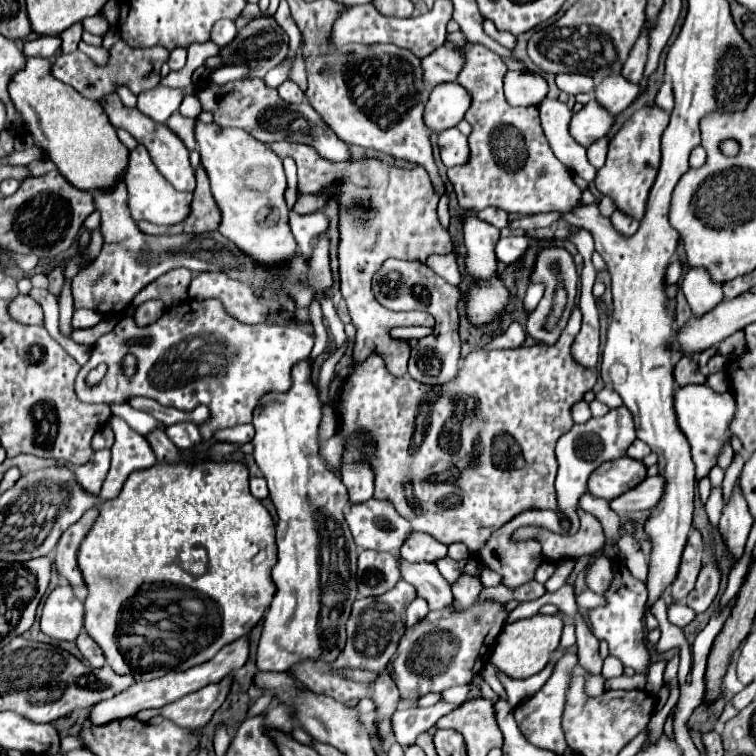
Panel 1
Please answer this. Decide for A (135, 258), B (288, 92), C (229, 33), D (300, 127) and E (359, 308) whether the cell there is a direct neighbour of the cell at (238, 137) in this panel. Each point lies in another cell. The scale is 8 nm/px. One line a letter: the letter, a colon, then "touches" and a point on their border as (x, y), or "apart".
A: touches (235, 246)
B: apart
C: apart
D: touches (243, 130)
E: touches (273, 151)

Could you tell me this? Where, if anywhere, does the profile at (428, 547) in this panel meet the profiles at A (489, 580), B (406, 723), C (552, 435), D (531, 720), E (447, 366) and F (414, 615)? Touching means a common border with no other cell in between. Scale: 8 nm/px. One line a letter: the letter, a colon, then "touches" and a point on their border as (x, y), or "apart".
A: apart
B: apart
C: touches (431, 536)
D: apart
E: apart
F: apart

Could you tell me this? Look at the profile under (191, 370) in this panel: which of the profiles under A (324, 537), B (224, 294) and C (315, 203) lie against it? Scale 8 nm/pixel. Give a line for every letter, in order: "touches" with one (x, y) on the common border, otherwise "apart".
A: touches (277, 389)
B: touches (225, 310)
C: apart

